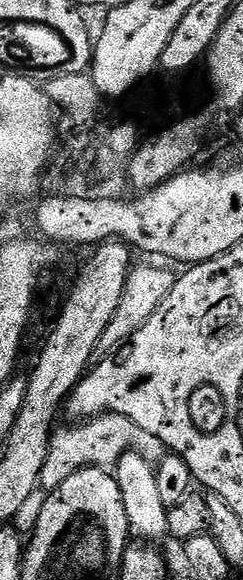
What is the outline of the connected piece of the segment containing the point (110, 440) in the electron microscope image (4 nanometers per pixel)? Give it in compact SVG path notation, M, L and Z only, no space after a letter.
M104 412L101 416L93 416L90 420L76 423L75 428L56 427L51 434L49 454L45 458L45 466L39 475L39 483L44 489L50 490L61 486L65 478L69 478L77 470L82 468L105 468L110 469L118 465L119 459L126 452L139 452L152 462L158 462L165 455L165 445L153 434L141 430L137 422L125 418L121 414Z

